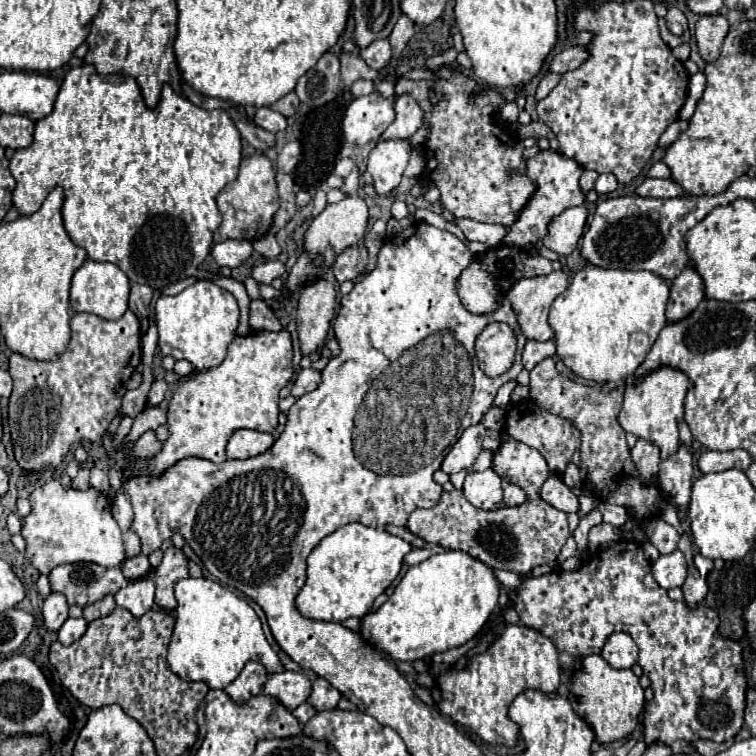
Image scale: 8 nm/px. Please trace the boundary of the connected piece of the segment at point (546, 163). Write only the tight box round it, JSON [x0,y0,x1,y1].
[502,150,584,248]

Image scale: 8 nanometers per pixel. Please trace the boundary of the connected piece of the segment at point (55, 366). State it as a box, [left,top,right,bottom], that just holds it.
[8,310,142,470]

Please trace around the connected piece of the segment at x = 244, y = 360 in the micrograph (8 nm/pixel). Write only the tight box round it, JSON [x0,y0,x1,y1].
[124,332,292,476]

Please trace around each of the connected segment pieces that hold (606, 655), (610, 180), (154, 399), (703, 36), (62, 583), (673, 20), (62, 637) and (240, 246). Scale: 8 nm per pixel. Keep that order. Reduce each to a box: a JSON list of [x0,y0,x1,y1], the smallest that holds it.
[[602,632,638,670],[594,174,618,194],[147,380,168,406],[696,16,728,64],[50,562,128,606],[666,8,688,36],[58,618,88,646],[212,240,252,268]]

